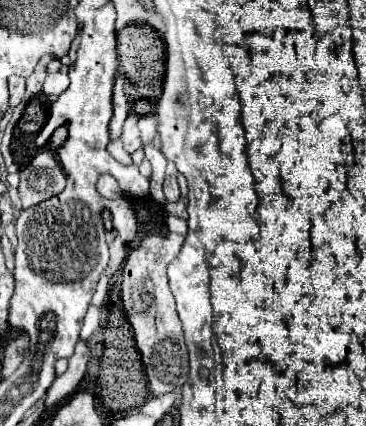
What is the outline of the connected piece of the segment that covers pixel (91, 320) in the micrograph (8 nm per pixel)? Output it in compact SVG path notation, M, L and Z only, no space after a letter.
M91 305L89 311L87 311L87 315L85 315L85 323L83 323L83 329L81 329L81 339L87 341L97 327L99 327L99 309L95 309Z

